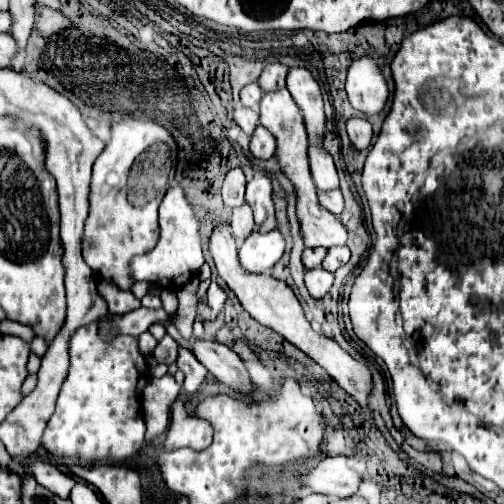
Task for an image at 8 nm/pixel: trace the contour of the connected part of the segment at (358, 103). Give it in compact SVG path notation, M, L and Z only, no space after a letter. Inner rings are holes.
M360 58L350 66L346 92L350 104L366 116L378 114L384 108L388 100L388 86L372 58Z

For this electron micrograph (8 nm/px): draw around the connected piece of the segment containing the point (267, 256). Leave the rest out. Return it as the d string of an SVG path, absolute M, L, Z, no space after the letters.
M276 228L268 234L250 234L238 248L238 260L246 272L264 274L282 258L284 250L284 238Z

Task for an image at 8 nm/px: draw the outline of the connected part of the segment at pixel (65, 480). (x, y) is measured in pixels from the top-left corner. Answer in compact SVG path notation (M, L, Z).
M32 462L30 470L32 470L32 476L36 478L38 484L42 484L52 494L56 494L56 496L60 496L64 500L70 496L70 490L76 484L76 480L72 476L66 476L64 472L60 472L56 466L50 466L50 464Z

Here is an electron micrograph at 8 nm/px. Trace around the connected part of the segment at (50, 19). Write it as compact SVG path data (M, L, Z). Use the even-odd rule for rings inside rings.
M36 6L36 30L38 30L38 36L50 38L50 36L62 34L62 32L66 32L70 28L74 28L74 24L62 12L56 12L56 10L48 8L48 6Z

